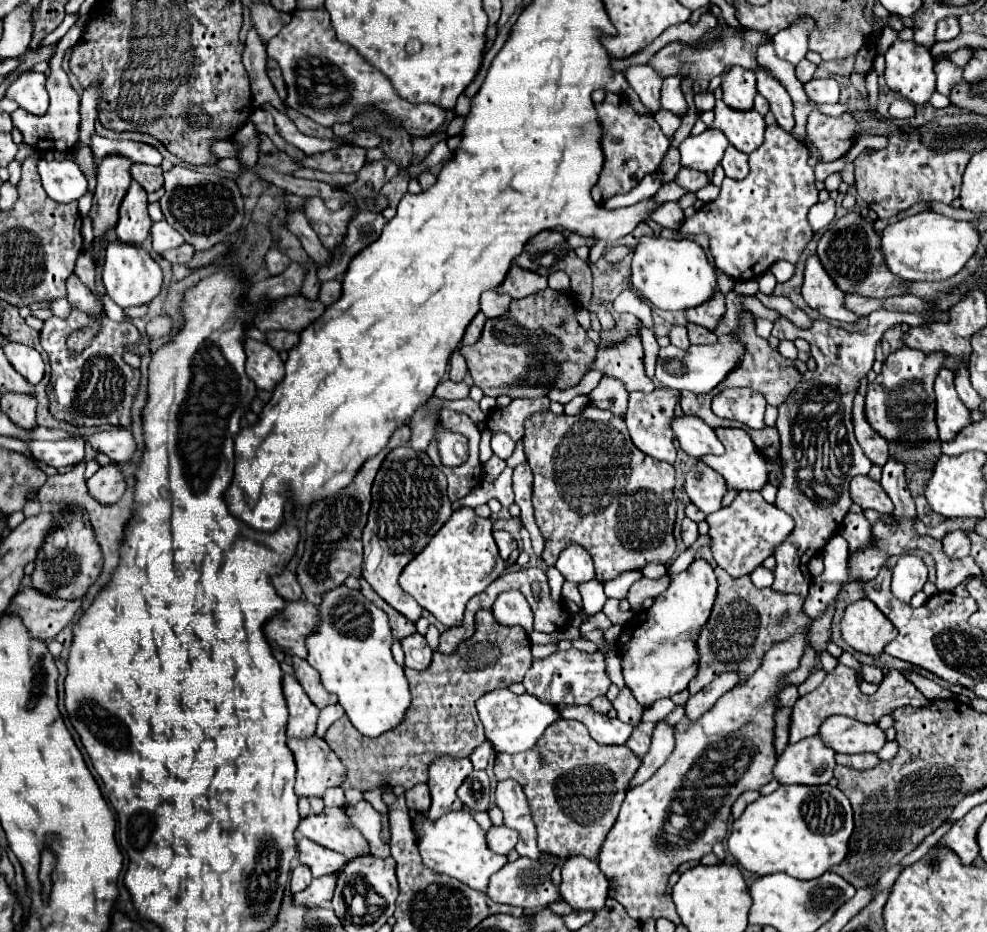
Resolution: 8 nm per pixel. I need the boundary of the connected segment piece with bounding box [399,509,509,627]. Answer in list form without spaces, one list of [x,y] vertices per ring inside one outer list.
[[[459,509],[437,531],[437,537],[403,569],[399,585],[423,609],[427,609],[445,627],[459,627],[463,611],[471,597],[485,591],[509,563],[499,557],[499,549],[491,535],[491,519],[477,517],[473,509]]]

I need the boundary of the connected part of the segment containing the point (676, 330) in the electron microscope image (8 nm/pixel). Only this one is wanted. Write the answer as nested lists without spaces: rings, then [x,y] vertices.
[[[671,327],[669,339],[671,339],[671,345],[675,345],[679,349],[687,349],[689,347],[689,337],[687,337],[687,329],[685,327]]]

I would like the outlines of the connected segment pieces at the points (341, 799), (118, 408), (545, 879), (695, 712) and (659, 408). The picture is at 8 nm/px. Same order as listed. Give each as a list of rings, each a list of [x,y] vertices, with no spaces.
[[[328,789],[322,798],[326,807],[342,807],[345,803],[345,794],[343,790]]]
[[[71,309],[71,315],[65,319],[51,317],[45,321],[41,331],[41,345],[51,361],[51,387],[49,387],[49,401],[61,403],[61,407],[53,405],[53,413],[57,419],[65,419],[73,425],[83,427],[99,427],[99,425],[115,425],[115,427],[129,427],[131,425],[131,403],[137,395],[141,373],[139,369],[129,367],[123,361],[125,343],[141,343],[141,335],[137,327],[129,321],[115,323],[109,317],[103,317],[103,327],[85,349],[85,353],[77,357],[69,357],[69,349],[65,345],[69,333],[81,329],[89,321],[87,313],[79,309]]]
[[[519,857],[517,861],[507,863],[499,873],[495,873],[489,881],[487,895],[497,903],[515,905],[525,911],[535,911],[539,907],[549,907],[551,903],[563,901],[563,897],[559,895],[559,887],[553,885],[549,873],[539,865],[539,861],[533,861],[529,857]]]
[[[721,673],[717,679],[713,679],[705,689],[701,689],[699,693],[691,695],[691,699],[687,701],[685,705],[685,715],[689,719],[697,719],[701,717],[707,709],[713,707],[713,703],[723,695],[727,693],[729,689],[733,689],[735,685],[739,683],[739,673]]]
[[[655,389],[653,393],[641,393],[635,391],[629,395],[629,403],[627,415],[625,415],[625,423],[627,429],[631,433],[631,441],[635,443],[637,449],[641,449],[643,453],[659,459],[659,461],[667,461],[673,463],[677,449],[673,445],[675,435],[671,429],[671,421],[675,417],[675,407],[679,403],[679,395],[669,391],[669,389]]]

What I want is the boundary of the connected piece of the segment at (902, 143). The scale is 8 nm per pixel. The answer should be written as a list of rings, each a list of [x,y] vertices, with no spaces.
[[[903,125],[899,131],[887,133],[889,143],[883,149],[861,151],[855,163],[855,187],[859,197],[877,213],[879,219],[895,219],[901,211],[919,201],[937,201],[951,205],[961,193],[961,179],[971,153],[963,149],[939,153],[933,147],[921,143],[921,135],[915,127]]]

